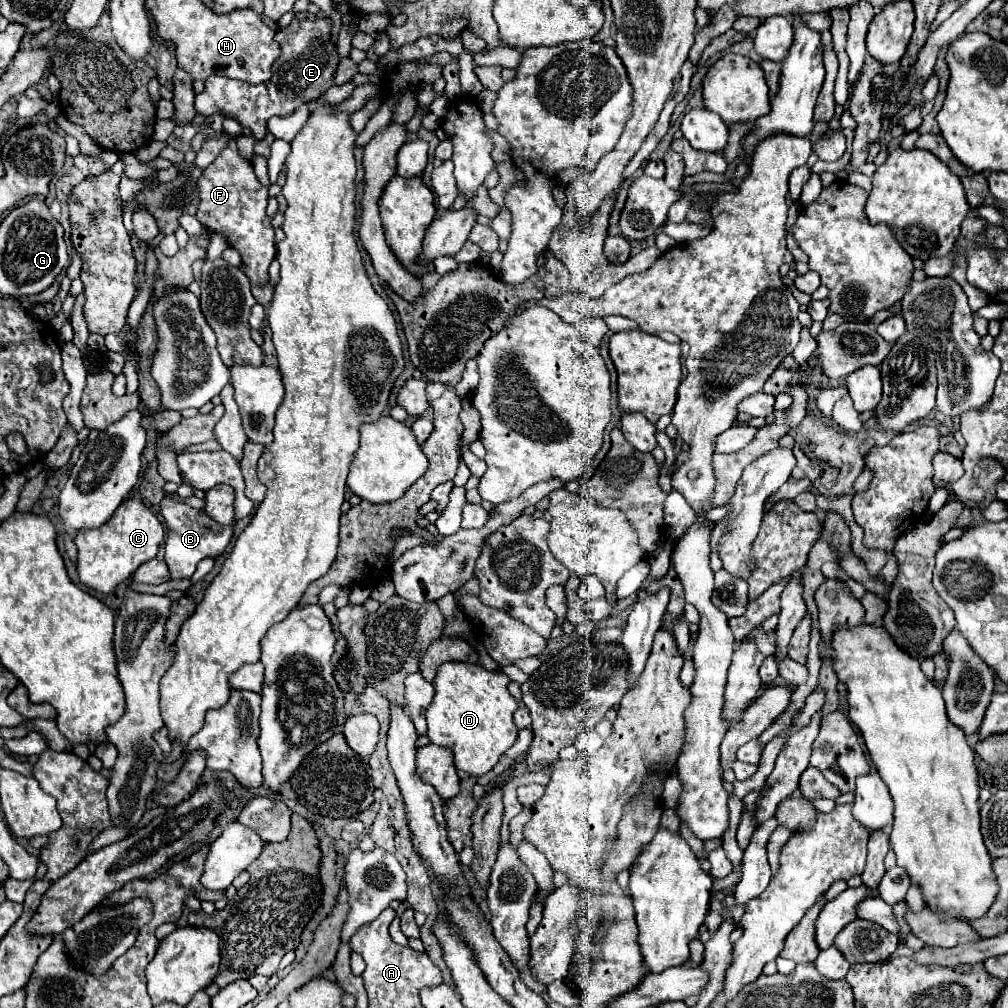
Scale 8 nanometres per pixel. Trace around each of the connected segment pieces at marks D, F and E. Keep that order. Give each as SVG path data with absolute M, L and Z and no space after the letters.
M445 662L433 680L435 698L427 708L427 736L437 746L449 746L455 752L455 768L471 776L487 774L501 754L517 738L513 714L515 698L509 694L511 678L503 672L489 672L479 664Z
M229 138L215 162L203 170L197 182L197 196L197 220L213 232L227 236L229 246L239 250L241 260L247 266L249 280L253 284L265 284L269 280L269 264L275 258L275 230L271 226L271 218L265 214L269 198L267 186L263 186L255 176L253 164L239 154L235 138Z
M295 16L287 28L277 30L275 34L275 42L281 46L281 56L275 60L273 76L267 82L251 84L231 80L227 76L209 76L205 80L205 90L195 98L197 112L203 116L213 116L217 110L225 110L227 116L235 116L237 122L241 122L257 140L261 140L267 134L265 126L271 116L289 116L299 104L315 100L333 86L339 54L331 38L331 28L331 18L299 20Z

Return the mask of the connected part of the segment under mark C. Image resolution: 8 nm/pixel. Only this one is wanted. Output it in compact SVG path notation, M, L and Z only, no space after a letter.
M135 498L123 500L123 504L115 510L111 520L101 528L83 528L75 536L75 544L79 550L77 556L77 572L83 584L97 592L113 592L117 584L131 578L131 574L147 560L155 558L159 552L159 544L165 538L165 530L157 516Z

